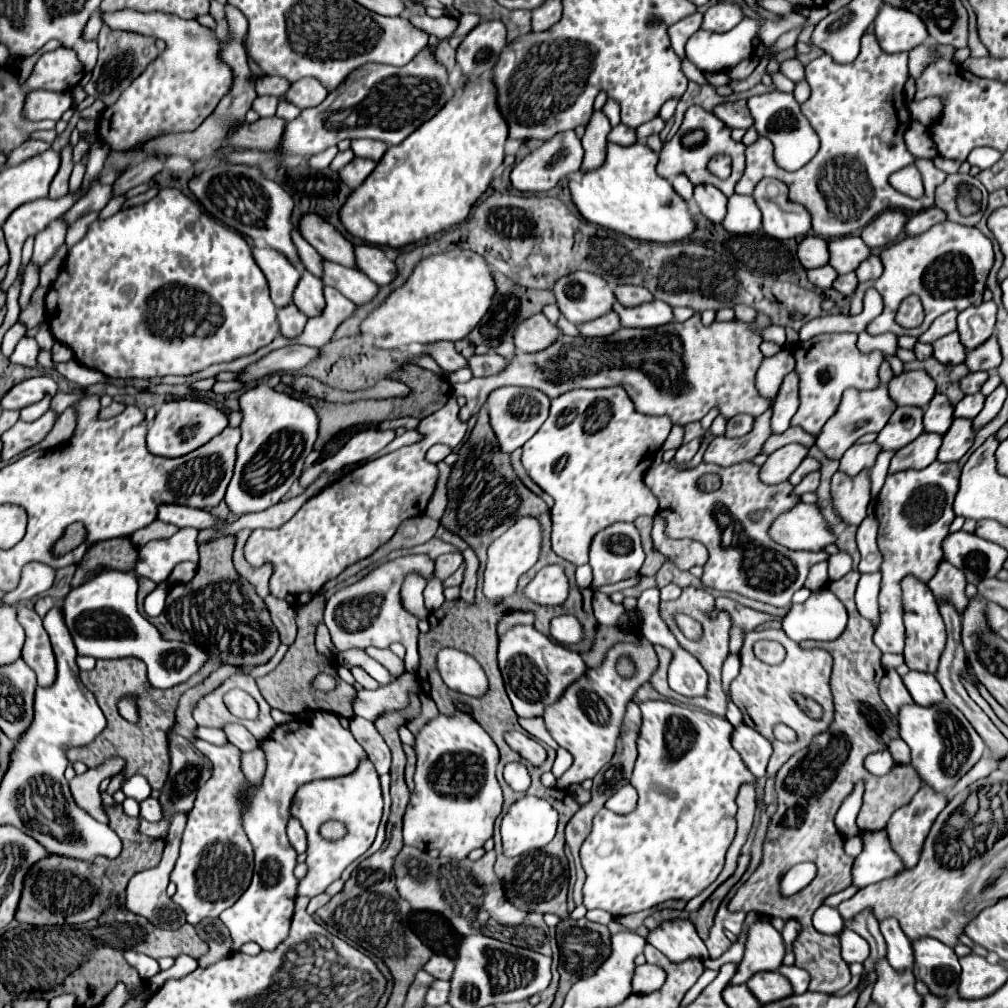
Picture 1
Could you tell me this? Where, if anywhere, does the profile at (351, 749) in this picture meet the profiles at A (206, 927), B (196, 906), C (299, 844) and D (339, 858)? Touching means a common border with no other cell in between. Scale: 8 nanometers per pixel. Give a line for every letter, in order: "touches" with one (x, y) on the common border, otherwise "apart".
A: touches (229, 932)
B: touches (251, 847)
C: touches (288, 839)
D: touches (320, 779)

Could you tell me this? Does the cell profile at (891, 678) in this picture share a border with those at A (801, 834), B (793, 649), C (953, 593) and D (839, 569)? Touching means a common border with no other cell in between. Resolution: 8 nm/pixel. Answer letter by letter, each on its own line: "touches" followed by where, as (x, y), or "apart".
A: touches (882, 699)
B: apart
C: apart
D: apart

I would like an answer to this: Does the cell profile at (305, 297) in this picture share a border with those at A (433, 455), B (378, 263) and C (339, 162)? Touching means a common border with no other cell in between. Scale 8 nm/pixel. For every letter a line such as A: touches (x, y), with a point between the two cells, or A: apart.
A: apart
B: apart
C: apart

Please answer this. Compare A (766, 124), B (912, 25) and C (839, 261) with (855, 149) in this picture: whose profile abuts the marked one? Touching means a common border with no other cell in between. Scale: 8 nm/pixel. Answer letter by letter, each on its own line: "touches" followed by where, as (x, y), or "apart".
A: touches (809, 160)
B: touches (882, 49)
C: touches (842, 236)

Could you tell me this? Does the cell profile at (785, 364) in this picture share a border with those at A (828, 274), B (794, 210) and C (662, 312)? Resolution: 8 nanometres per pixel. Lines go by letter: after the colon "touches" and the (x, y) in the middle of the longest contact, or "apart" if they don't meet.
A: apart
B: apart
C: apart

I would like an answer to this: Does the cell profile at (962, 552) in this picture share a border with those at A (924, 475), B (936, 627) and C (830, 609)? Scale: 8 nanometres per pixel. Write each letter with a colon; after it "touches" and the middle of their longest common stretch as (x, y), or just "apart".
A: touches (941, 546)
B: apart
C: apart

